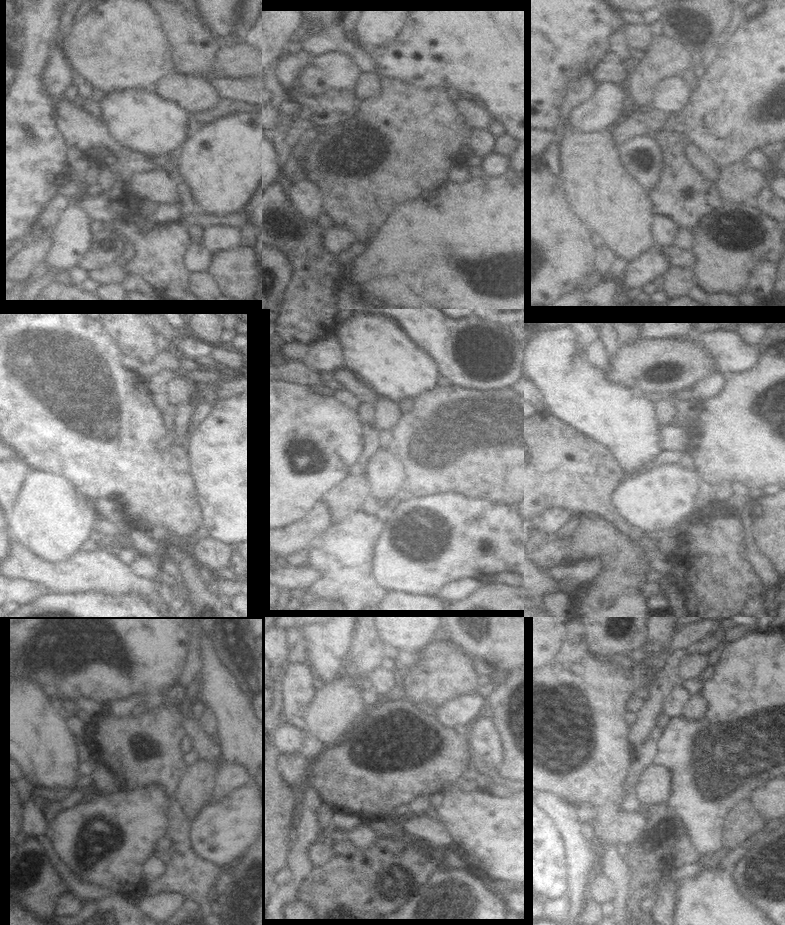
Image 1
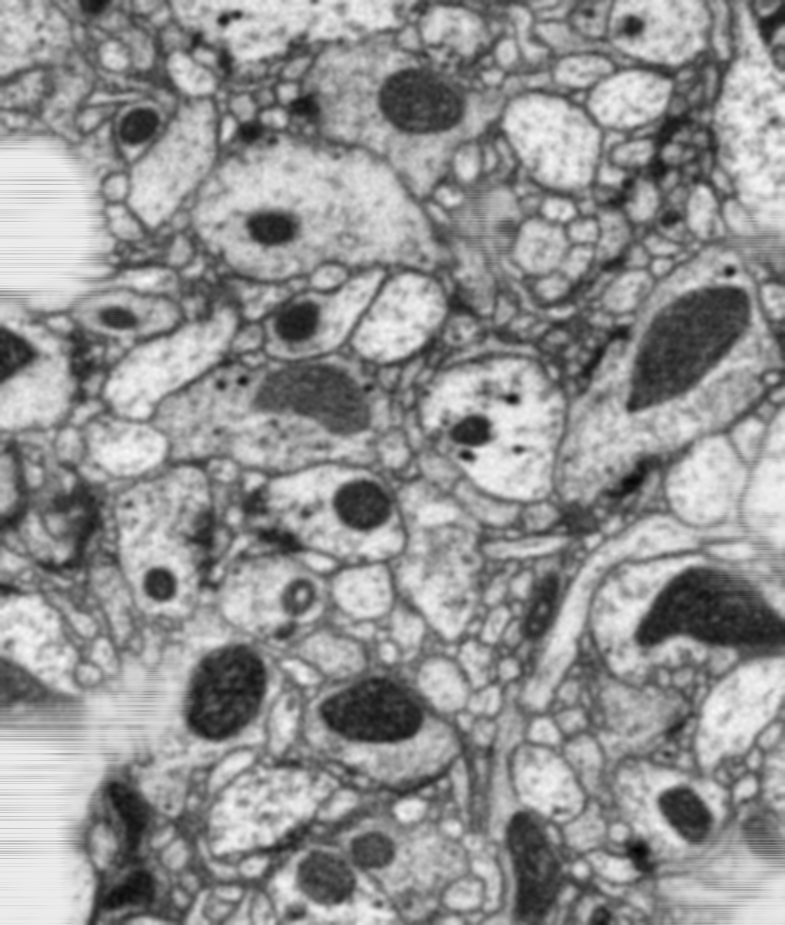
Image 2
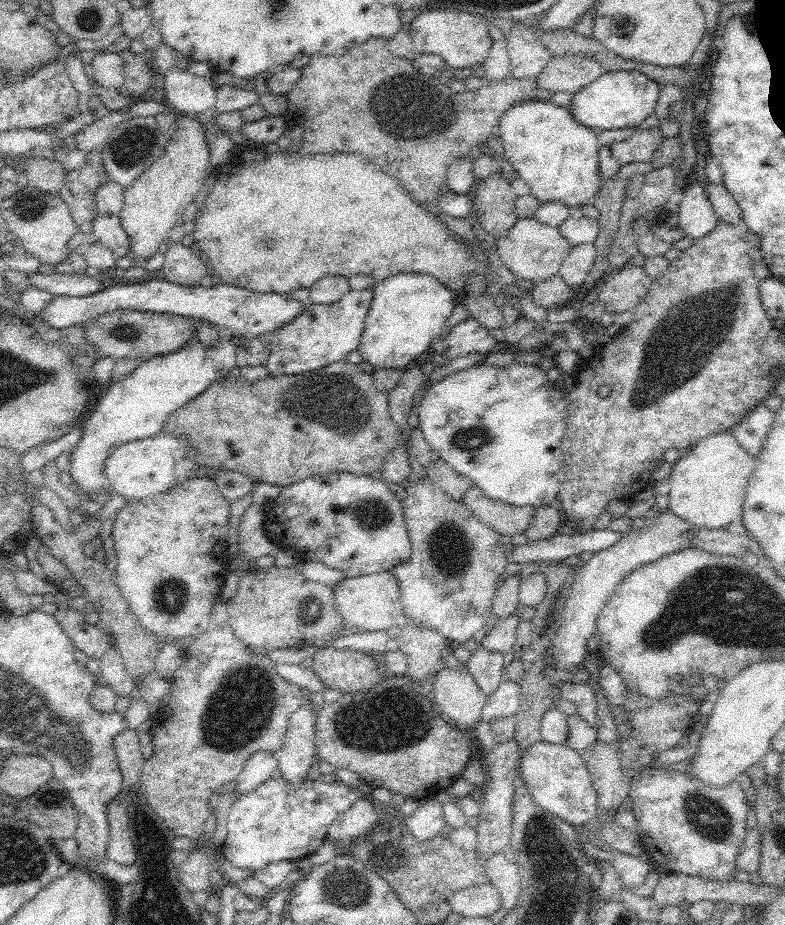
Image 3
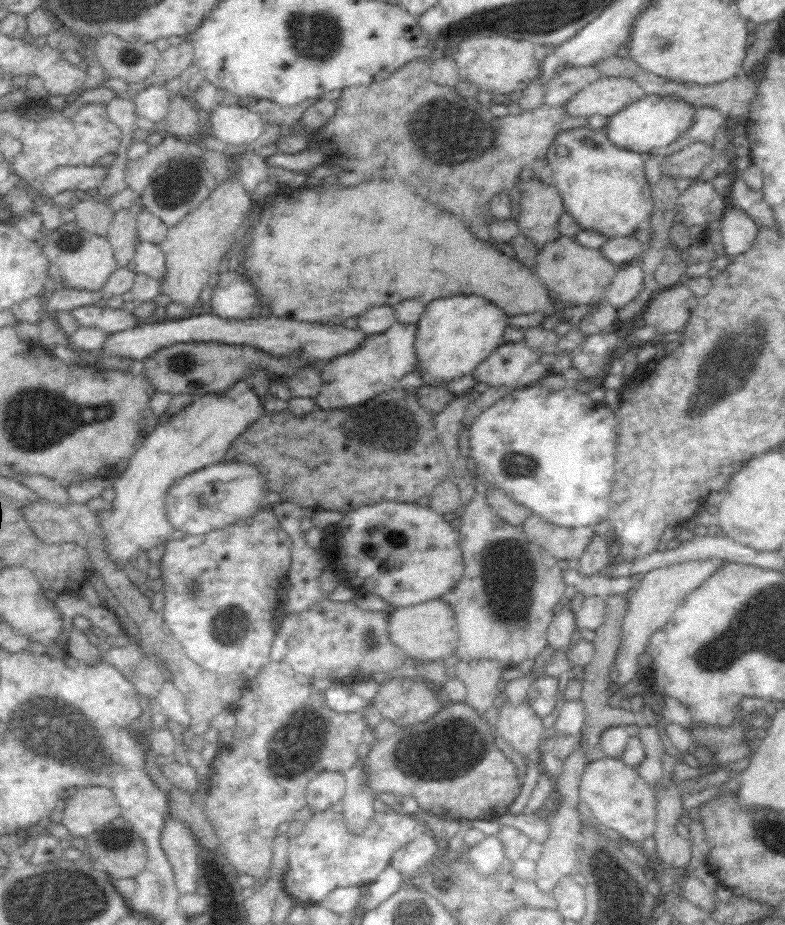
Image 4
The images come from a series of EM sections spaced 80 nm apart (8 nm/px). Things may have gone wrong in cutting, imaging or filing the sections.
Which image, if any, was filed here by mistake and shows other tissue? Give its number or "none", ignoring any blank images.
none

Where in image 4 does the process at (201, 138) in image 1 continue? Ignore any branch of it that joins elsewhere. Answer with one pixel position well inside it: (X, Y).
(607, 190)

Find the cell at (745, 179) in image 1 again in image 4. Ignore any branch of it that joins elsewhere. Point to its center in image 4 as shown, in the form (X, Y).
(92, 217)

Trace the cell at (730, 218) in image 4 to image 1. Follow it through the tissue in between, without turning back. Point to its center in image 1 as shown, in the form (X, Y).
(72, 237)

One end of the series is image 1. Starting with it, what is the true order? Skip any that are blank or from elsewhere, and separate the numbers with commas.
1, 2, 3, 4

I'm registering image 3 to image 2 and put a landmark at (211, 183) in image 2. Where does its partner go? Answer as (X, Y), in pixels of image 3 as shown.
(208, 196)

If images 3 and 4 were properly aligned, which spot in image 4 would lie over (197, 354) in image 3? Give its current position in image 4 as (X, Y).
(248, 385)

